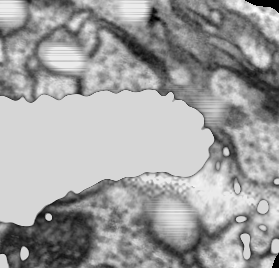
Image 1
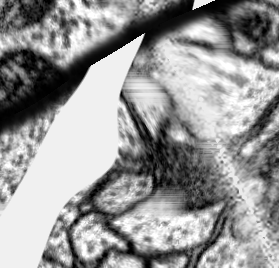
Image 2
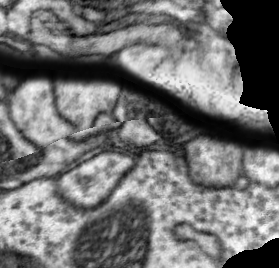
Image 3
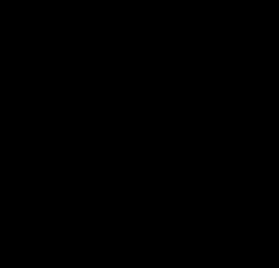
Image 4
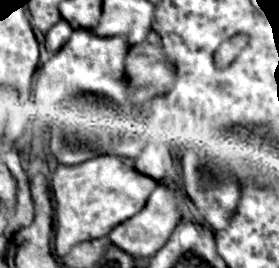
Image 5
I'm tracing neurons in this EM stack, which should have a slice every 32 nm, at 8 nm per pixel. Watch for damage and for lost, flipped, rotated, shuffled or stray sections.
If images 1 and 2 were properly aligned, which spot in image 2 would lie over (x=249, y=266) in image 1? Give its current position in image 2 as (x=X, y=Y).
(x=86, y=263)

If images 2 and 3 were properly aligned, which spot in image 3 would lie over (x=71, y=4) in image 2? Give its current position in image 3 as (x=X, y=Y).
(x=14, y=232)

